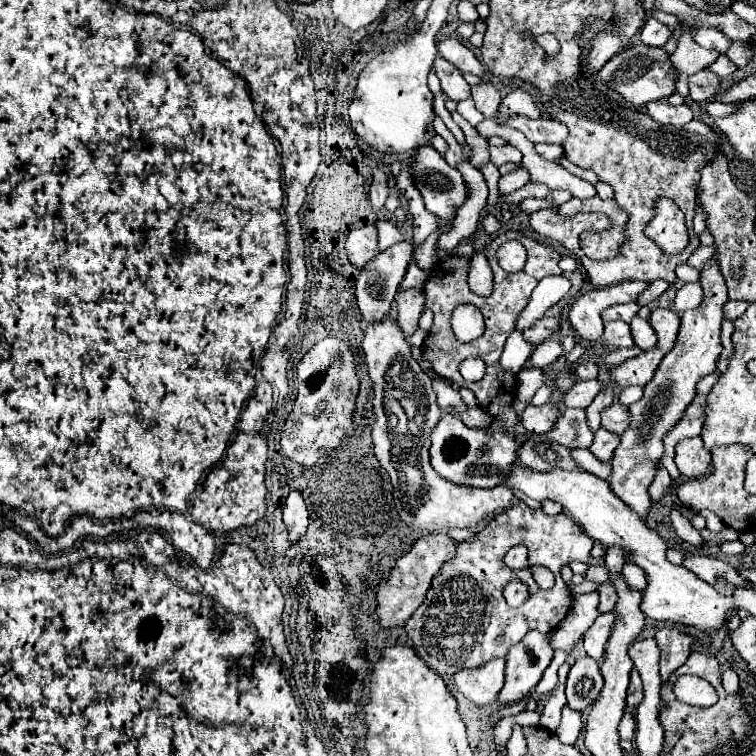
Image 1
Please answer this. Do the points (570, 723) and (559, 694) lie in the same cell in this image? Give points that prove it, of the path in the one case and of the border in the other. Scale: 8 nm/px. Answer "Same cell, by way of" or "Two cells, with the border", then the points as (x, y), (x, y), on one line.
Two cells, with the border (555, 732), (556, 727), (558, 727), (558, 723), (560, 723), (562, 709), (564, 708), (564, 705), (567, 704)

